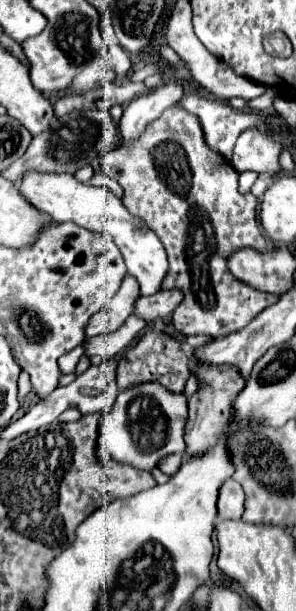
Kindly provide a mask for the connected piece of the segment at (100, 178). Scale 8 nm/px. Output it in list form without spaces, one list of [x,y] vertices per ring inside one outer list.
[[[96,173],[92,179],[90,179],[90,183],[92,185],[100,185],[100,187],[108,187],[112,193],[116,193],[118,197],[122,197],[122,187],[114,181],[114,179],[110,179],[106,173]]]

